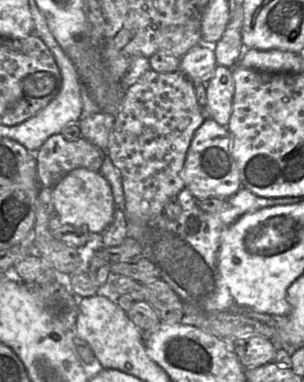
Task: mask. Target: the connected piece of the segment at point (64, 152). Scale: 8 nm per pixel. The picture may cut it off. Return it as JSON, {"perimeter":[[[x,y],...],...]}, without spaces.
{"perimeter":[[[61,134],[51,135],[35,153],[38,183],[53,188],[66,174],[77,168],[100,172],[106,152],[84,138],[67,141]]]}

